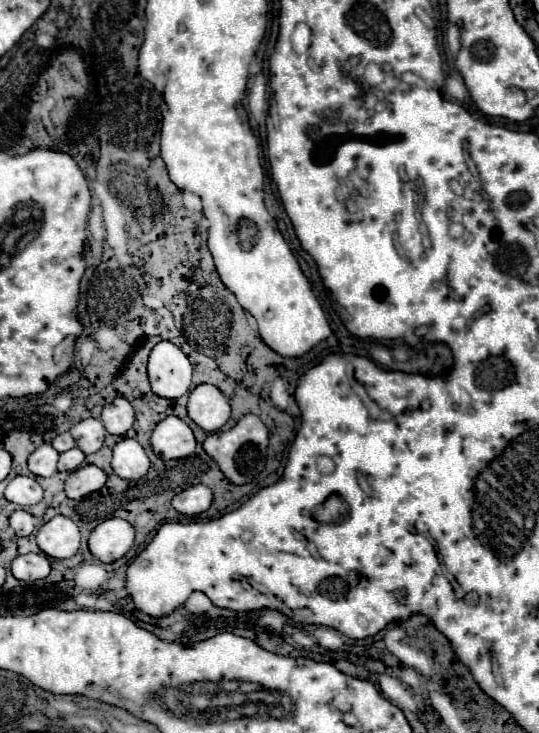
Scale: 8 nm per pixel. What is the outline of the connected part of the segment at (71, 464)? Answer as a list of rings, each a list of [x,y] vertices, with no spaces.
[[[72,448],[72,450],[66,450],[66,452],[60,454],[58,470],[60,470],[60,472],[72,472],[72,470],[76,470],[82,462],[84,462],[84,452],[78,450],[78,448]]]

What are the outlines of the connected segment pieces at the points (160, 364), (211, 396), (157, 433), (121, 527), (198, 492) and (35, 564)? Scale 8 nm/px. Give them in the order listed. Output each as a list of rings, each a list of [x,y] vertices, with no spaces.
[[[162,340],[150,352],[148,378],[160,398],[180,398],[190,390],[192,364],[178,346]]]
[[[200,384],[190,392],[186,410],[188,416],[206,432],[216,432],[230,418],[226,396],[212,384]]]
[[[168,416],[166,420],[158,422],[150,442],[152,442],[154,454],[160,456],[162,460],[186,458],[196,448],[192,430],[178,416]]]
[[[122,518],[104,520],[92,530],[88,538],[88,548],[92,556],[96,556],[104,564],[122,558],[132,548],[132,544],[134,544],[134,528],[128,520]]]
[[[204,484],[186,488],[186,490],[178,492],[178,494],[172,498],[172,506],[174,506],[180,514],[186,514],[186,516],[200,514],[200,512],[208,510],[210,504],[212,504],[212,492],[210,492],[210,488],[204,486]]]
[[[24,554],[14,558],[12,562],[12,576],[16,580],[34,582],[46,578],[50,574],[50,560],[46,554]]]

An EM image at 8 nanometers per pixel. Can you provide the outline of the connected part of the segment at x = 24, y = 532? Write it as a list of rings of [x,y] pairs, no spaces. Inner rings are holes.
[[[16,510],[10,516],[10,528],[14,530],[16,536],[30,536],[34,532],[34,528],[36,528],[36,520],[26,510]]]

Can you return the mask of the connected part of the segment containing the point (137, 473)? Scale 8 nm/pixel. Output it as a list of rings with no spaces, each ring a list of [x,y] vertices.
[[[124,438],[112,450],[112,468],[124,480],[138,480],[148,472],[150,462],[134,438]]]

